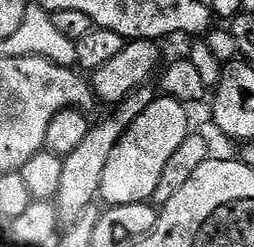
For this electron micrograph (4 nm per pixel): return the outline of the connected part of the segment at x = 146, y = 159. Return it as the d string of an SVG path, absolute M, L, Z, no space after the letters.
M164 96L154 97L152 104L127 128L125 135L115 144L115 152L107 160L107 168L103 168L100 201L106 207L123 204L139 204L149 202L159 184L159 176L163 168L167 168L167 160L179 149L179 144L187 140L191 132L189 114L186 103L177 102Z

